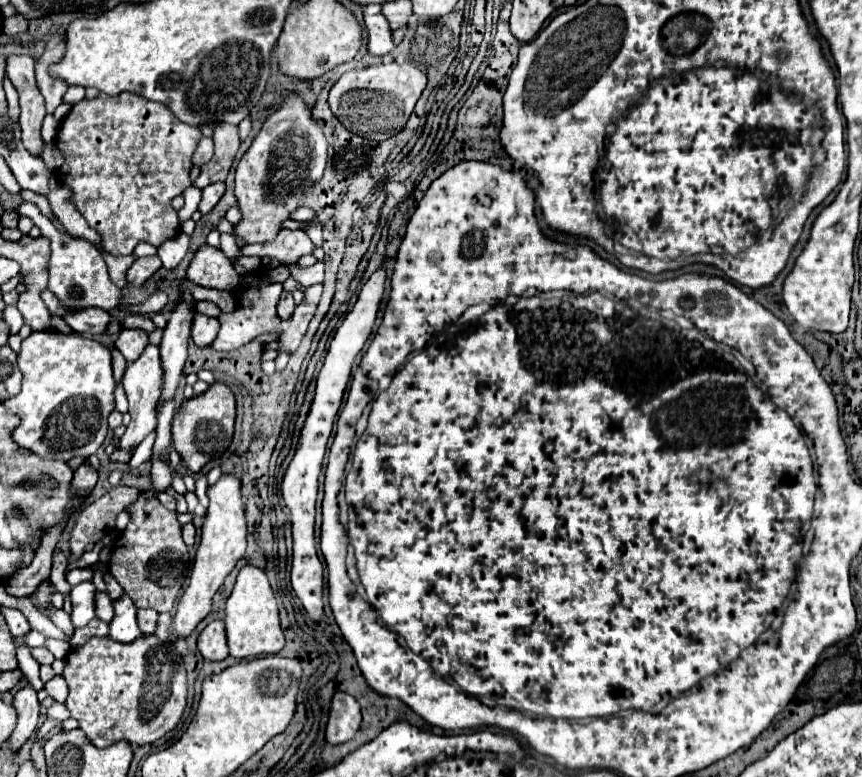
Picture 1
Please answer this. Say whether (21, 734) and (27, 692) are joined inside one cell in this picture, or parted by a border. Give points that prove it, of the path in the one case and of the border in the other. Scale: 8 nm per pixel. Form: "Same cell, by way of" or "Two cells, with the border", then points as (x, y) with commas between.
Same cell, by way of (28, 705)

